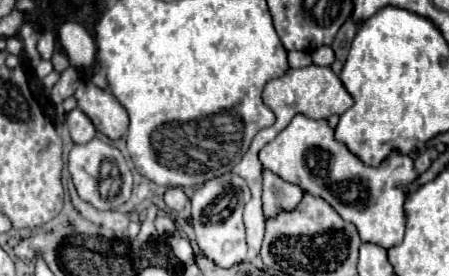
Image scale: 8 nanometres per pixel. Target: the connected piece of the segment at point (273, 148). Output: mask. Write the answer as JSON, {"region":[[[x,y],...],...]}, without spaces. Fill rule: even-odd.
{"region":[[[295,115],[275,141],[261,149],[259,159],[265,169],[275,171],[281,179],[299,185],[311,195],[321,195],[345,221],[357,227],[363,243],[373,243],[383,249],[399,245],[405,233],[403,203],[409,197],[407,189],[417,179],[413,159],[393,149],[381,165],[371,167],[353,155],[345,143],[337,141],[333,133],[325,119],[315,121],[305,115]]]}

